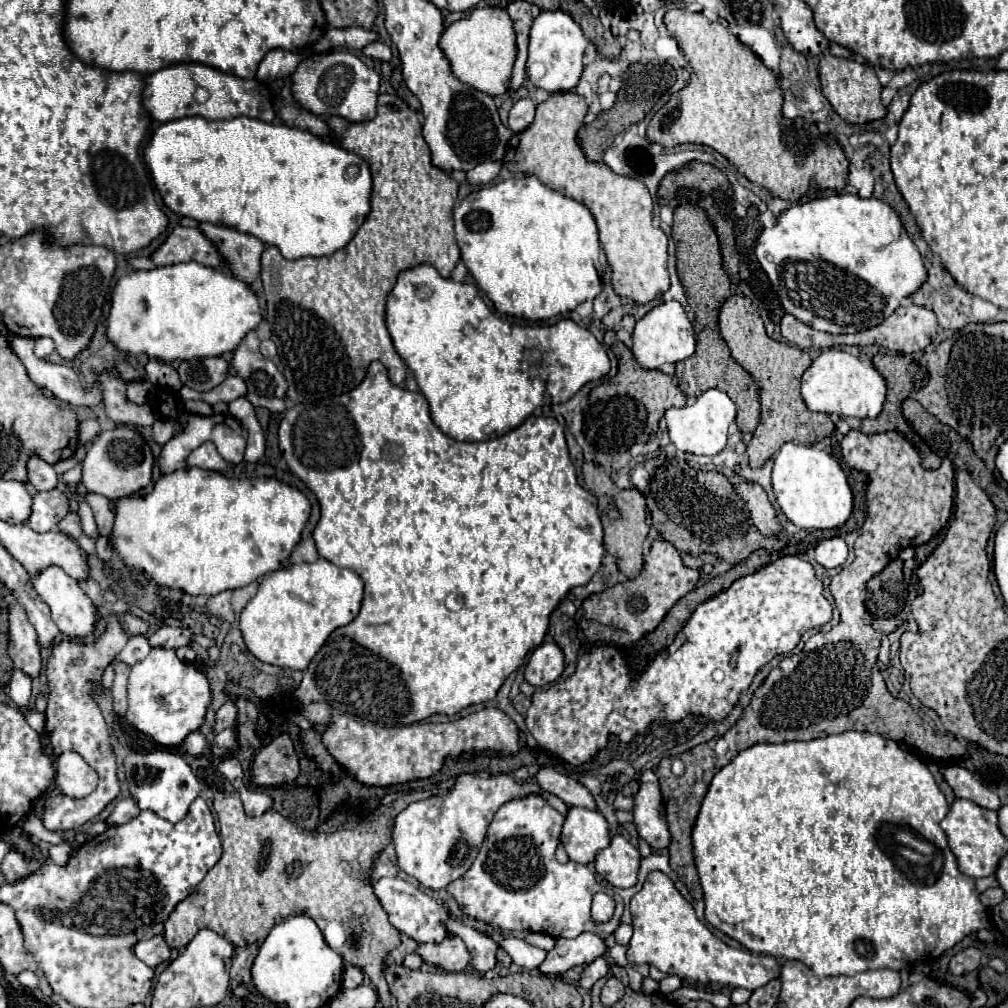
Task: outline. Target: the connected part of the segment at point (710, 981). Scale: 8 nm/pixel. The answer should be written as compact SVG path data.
M651 872L641 892L631 898L633 938L627 958L631 964L653 964L665 974L675 974L693 986L705 986L713 992L721 988L757 990L781 976L781 964L767 954L737 950L721 942L695 916L693 906L681 896L673 880L663 872Z

